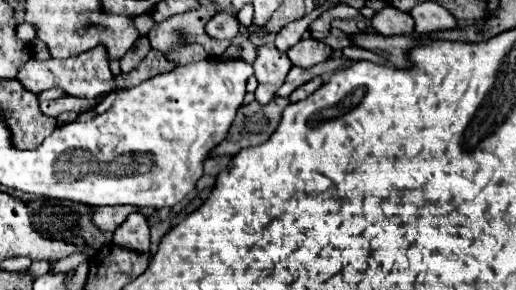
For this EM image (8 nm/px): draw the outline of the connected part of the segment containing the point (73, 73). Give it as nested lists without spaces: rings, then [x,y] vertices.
[[[96,45],[96,49],[90,49],[88,53],[70,57],[70,59],[48,59],[48,61],[30,59],[20,67],[16,79],[32,93],[40,93],[44,89],[60,87],[70,95],[88,97],[88,99],[94,99],[100,93],[110,93],[114,89],[112,71],[108,67],[108,51],[102,45]]]

